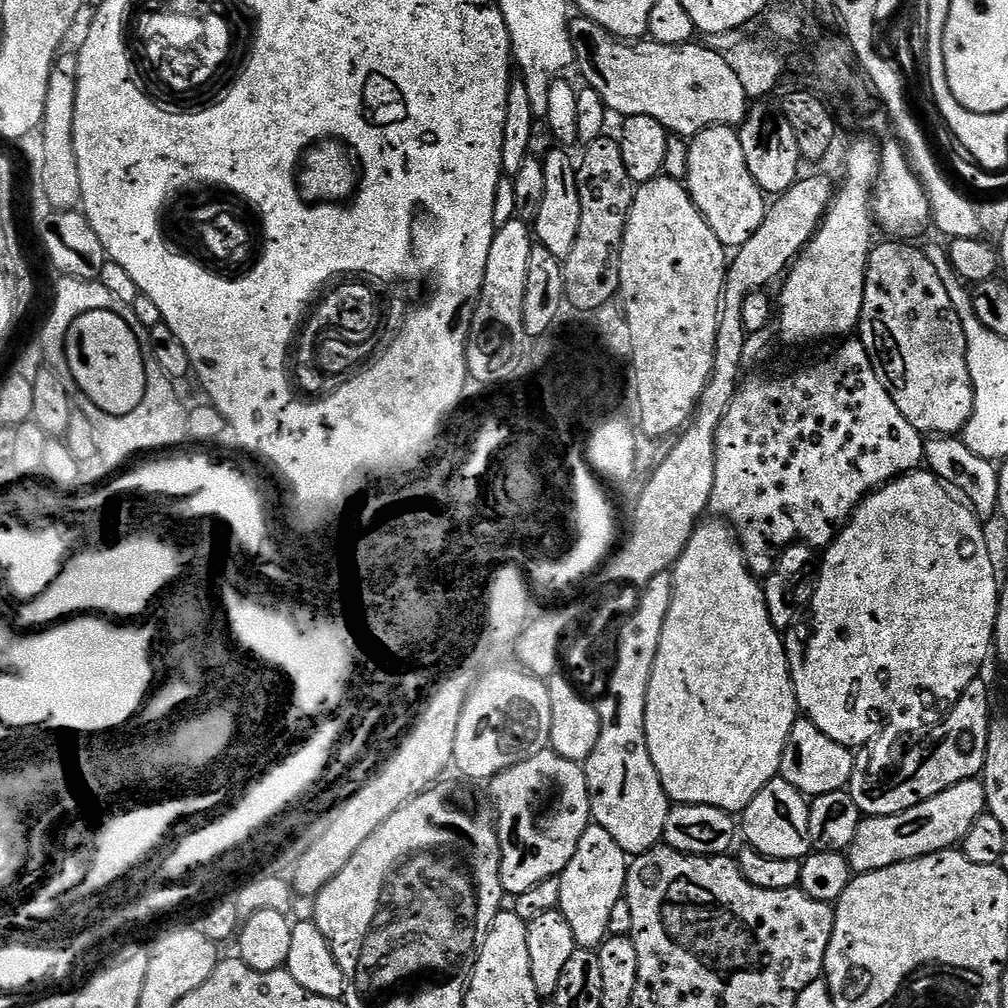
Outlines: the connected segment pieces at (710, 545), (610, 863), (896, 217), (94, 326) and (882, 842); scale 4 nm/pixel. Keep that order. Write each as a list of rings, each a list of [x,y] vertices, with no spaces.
[[[707,522],[701,523],[693,532],[690,542],[684,553],[680,556],[679,560],[674,565],[674,583],[672,585],[672,601],[670,602],[670,610],[666,614],[666,622],[662,626],[662,638],[660,639],[660,649],[656,655],[656,661],[652,667],[652,677],[648,683],[648,693],[646,694],[646,718],[644,719],[644,729],[646,730],[646,738],[648,739],[648,749],[650,750],[650,758],[654,758],[654,766],[658,770],[658,778],[662,782],[662,786],[666,790],[669,801],[675,802],[676,800],[680,805],[673,807],[669,811],[666,818],[666,830],[664,831],[663,843],[669,848],[678,850],[679,852],[687,852],[689,856],[722,856],[731,853],[733,850],[732,843],[735,842],[736,836],[738,840],[738,820],[731,816],[728,812],[736,812],[736,814],[743,813],[744,809],[750,806],[750,802],[755,796],[761,792],[764,787],[772,780],[777,779],[780,776],[780,763],[784,757],[784,751],[788,745],[788,739],[790,734],[794,730],[796,721],[798,719],[798,705],[796,702],[796,691],[794,690],[794,682],[792,681],[792,671],[788,665],[788,649],[786,647],[786,640],[783,640],[781,629],[774,626],[774,622],[770,618],[770,610],[768,609],[768,603],[764,597],[764,590],[761,581],[757,579],[751,568],[748,566],[748,560],[744,557],[744,550],[740,547],[739,539],[723,523],[720,524],[707,524]]]
[[[591,823],[578,842],[578,850],[560,876],[562,898],[559,911],[570,922],[574,930],[577,945],[582,948],[599,949],[608,939],[608,927],[611,916],[621,907],[628,887],[628,870],[630,857],[627,852],[610,838],[607,830],[598,823]]]
[[[889,136],[883,143],[880,144],[880,176],[876,181],[876,186],[873,189],[873,219],[877,229],[884,232],[884,236],[889,239],[896,239],[901,242],[915,241],[916,237],[922,235],[928,228],[931,229],[932,221],[932,206],[929,202],[929,196],[925,192],[925,188],[918,179],[916,172],[913,171],[912,165],[908,161],[907,152],[899,138]]]
[[[96,309],[82,314],[70,328],[65,344],[71,383],[106,414],[125,416],[142,402],[148,388],[147,368],[134,330],[114,312]]]
[[[973,778],[963,780],[934,798],[893,816],[870,816],[861,819],[858,834],[846,850],[853,873],[873,872],[898,862],[922,858],[926,854],[956,848],[980,816],[985,815],[988,798],[983,783]]]

